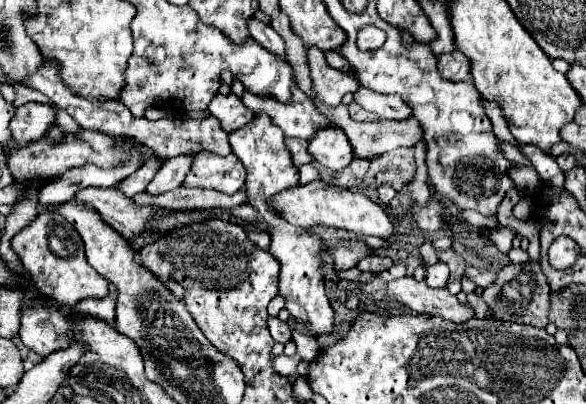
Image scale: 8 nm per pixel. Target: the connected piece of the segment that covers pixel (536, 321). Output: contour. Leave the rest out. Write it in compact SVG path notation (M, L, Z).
M527 260L525 264L503 266L497 274L497 280L483 290L483 300L489 304L489 308L493 310L493 316L499 320L545 328L547 314L549 314L549 294L551 294L551 288L547 284L545 274L541 272L539 262Z

